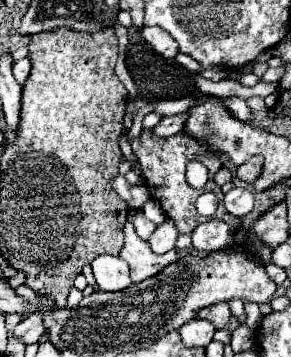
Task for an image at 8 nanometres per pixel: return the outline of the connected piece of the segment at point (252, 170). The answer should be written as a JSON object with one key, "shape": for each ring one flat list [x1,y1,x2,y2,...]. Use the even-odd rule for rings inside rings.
{"shape":[[250,158,248,162,244,162,242,166,238,166,238,170,236,170,236,176,240,178,240,180,244,180,244,182,252,182,258,174,260,174,260,170,262,170,262,158]]}

